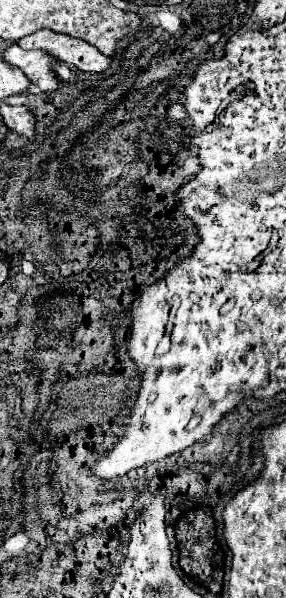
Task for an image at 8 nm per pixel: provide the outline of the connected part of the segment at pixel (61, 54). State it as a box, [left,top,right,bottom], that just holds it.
[18,30,112,74]

